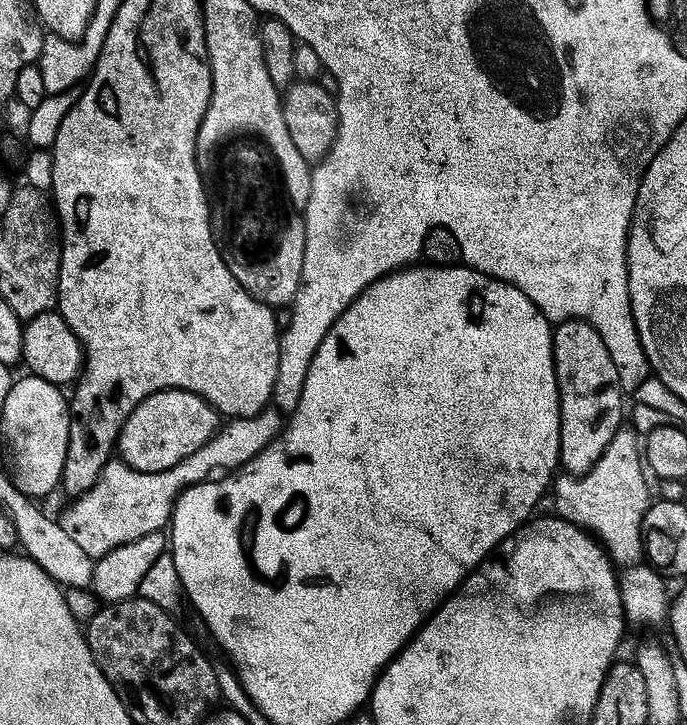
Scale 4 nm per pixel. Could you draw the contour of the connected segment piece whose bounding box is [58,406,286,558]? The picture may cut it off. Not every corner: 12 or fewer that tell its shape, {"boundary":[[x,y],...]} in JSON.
{"boundary":[[285,413],[221,423],[170,470],[113,458],[60,524],[86,554],[161,531],[180,493],[239,470]]}

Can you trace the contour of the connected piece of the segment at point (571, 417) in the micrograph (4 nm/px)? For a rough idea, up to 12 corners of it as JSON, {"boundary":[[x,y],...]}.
{"boundary":[[585,320],[552,330],[559,452],[588,473],[626,420],[620,375]]}

